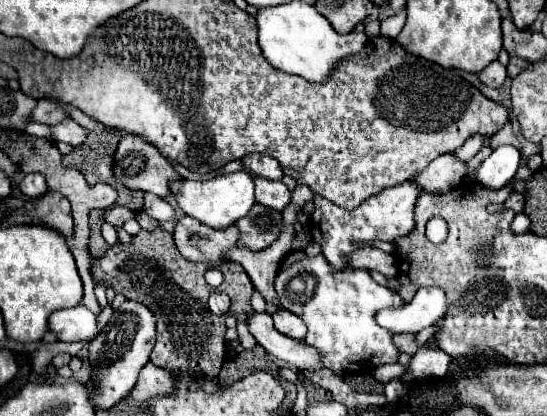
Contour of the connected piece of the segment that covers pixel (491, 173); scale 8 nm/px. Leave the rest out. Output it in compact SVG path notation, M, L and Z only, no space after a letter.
M501 145L493 149L493 153L481 163L477 169L475 181L489 187L489 189L501 189L511 181L519 167L519 151L513 145Z

